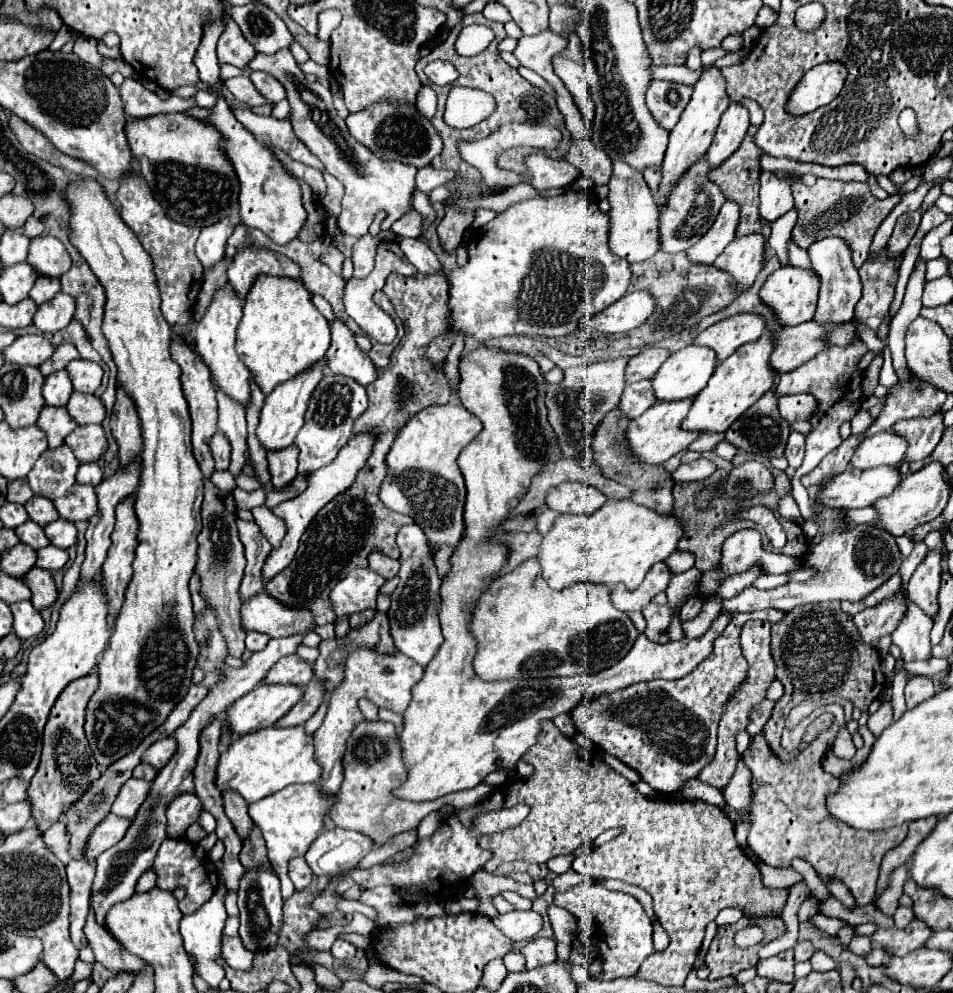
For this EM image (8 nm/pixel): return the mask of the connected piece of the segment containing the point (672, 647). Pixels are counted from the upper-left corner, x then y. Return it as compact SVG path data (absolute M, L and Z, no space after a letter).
M478 348L460 362L460 378L462 378L458 388L460 400L466 410L470 410L474 416L482 420L484 430L462 450L458 458L458 466L462 470L468 488L466 508L464 508L466 528L460 540L460 548L456 548L456 556L452 556L452 572L448 572L448 580L442 580L440 624L442 624L444 642L438 648L434 660L426 666L424 678L412 688L412 702L408 706L408 712L404 712L404 730L400 732L408 780L394 790L394 796L412 802L436 800L450 792L474 788L484 780L484 776L488 776L498 768L508 768L515 772L516 762L522 758L522 754L528 748L536 744L542 722L552 720L558 714L570 714L570 710L576 708L582 700L592 702L604 694L652 678L676 680L682 678L684 674L690 674L702 660L710 656L716 636L720 636L720 632L724 632L724 628L732 620L728 612L720 612L718 618L706 630L706 634L696 640L682 638L678 642L656 644L650 642L644 634L640 634L632 650L620 662L596 674L564 676L564 678L556 676L556 678L532 678L532 680L500 680L500 682L480 680L480 676L472 672L472 660L478 648L476 638L472 636L470 630L472 616L480 596L492 586L500 568L504 568L504 560L508 560L508 548L500 548L500 544L492 544L492 536L500 532L500 526L502 522L508 520L512 508L516 508L516 504L520 504L520 500L526 496L532 476L536 476L536 472L540 472L540 468L544 468L544 464L548 464L550 460L560 460L562 452L556 440L556 432L552 432L552 426L548 424L548 408L544 404L546 380L536 360L522 354L504 354L500 350Z

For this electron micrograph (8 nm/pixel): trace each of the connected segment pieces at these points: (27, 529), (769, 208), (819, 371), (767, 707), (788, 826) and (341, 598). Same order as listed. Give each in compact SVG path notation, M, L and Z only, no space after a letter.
M32 520L24 522L22 526L18 526L16 528L16 534L18 534L18 538L20 538L22 544L32 546L34 550L44 548L50 544L50 541L45 536L44 530L36 522L32 522Z
M762 172L760 176L760 216L766 220L776 220L788 210L794 208L792 198L792 180L812 186L817 181L813 174L804 174L800 178L778 176L776 172Z
M856 342L854 346L848 348L838 348L838 346L830 346L828 350L816 354L812 360L808 360L806 364L802 364L800 368L782 374L778 380L778 386L774 390L776 398L784 398L788 394L802 394L802 392L810 392L816 400L818 400L818 416L812 416L812 432L806 436L806 456L802 466L796 470L791 480L792 495L799 507L801 516L804 519L802 525L803 532L808 539L814 538L818 533L818 522L814 514L813 502L810 500L808 490L800 483L800 476L808 474L810 470L814 470L820 460L832 452L840 442L840 424L846 420L852 420L852 416L856 414L856 406L862 398L862 370L858 368L858 358L866 352L866 344Z
M764 700L762 704L758 704L756 708L754 708L754 712L752 712L752 722L750 722L750 726L746 728L746 732L750 734L750 736L756 736L756 734L760 734L762 730L764 730L764 726L766 726L766 722L770 720L770 716L772 716L772 710L774 710L774 700Z
M838 704L825 706L825 713L827 712L834 714L832 726L822 732L792 764L782 764L770 752L764 738L752 738L750 748L739 755L752 770L752 804L747 813L738 812L735 823L752 822L748 846L766 864L788 868L794 858L802 858L814 866L822 884L840 880L850 888L856 904L866 906L872 902L872 896L876 892L878 870L884 854L902 844L908 834L908 824L880 832L868 832L850 828L828 812L828 794L836 792L840 786L844 786L844 782L822 770L822 758L834 744L838 732L846 726L846 720L844 711Z
M356 568L354 572L350 572L344 580L336 584L330 594L336 616L342 618L344 614L376 608L376 596L384 582L386 580L370 568Z

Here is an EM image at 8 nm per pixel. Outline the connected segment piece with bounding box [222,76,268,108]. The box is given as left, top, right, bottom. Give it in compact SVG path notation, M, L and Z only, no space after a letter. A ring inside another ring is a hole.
M248 76L228 78L228 80L222 80L222 84L224 84L224 88L228 88L228 90L232 92L232 96L234 96L240 104L244 104L244 106L248 106L248 108L260 106L260 104L266 104L266 102L268 102L268 100L264 100L264 98L256 92L256 88L254 88L254 84L250 82Z

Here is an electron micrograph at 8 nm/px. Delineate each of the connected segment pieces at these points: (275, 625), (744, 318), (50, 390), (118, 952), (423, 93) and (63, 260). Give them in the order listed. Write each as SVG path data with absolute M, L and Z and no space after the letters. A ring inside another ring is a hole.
M266 590L244 602L240 614L244 630L264 632L270 638L304 634L308 630L314 630L316 626L312 624L312 612L308 612L306 608L284 608L284 604L280 604L280 600L276 600L274 596L268 596Z
M740 312L702 330L694 342L710 346L718 354L718 360L724 360L732 352L736 352L742 344L760 338L764 328L766 328L764 316L756 312Z
M66 370L54 372L44 380L42 398L46 400L46 406L66 406L70 394L72 394L72 384Z
M92 908L88 912L86 918L86 926L84 926L84 934L94 950L96 962L104 964L106 968L114 970L114 972L140 972L144 966L144 960L140 960L138 956L132 956L130 952L124 952L124 948L120 948L118 940L112 940L112 934L104 928L104 924L96 924L96 918L92 916Z
M428 86L420 88L418 98L416 98L416 108L422 110L424 118L432 118L436 114L436 94L432 88L428 88Z
M38 236L30 240L26 262L44 276L60 278L70 268L70 256L64 244L54 236Z

